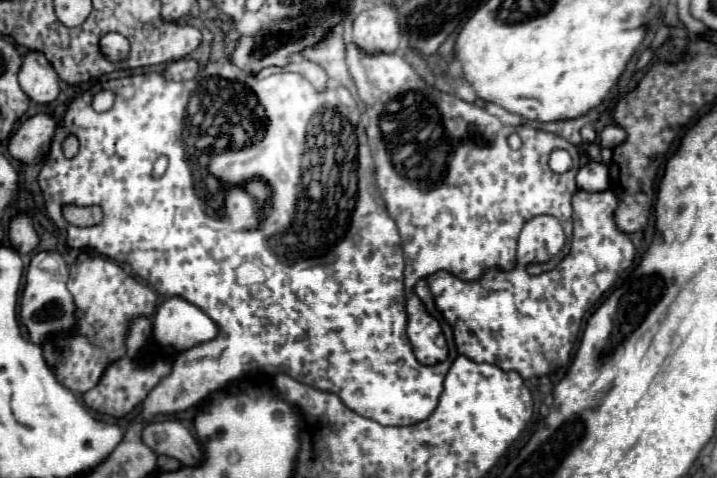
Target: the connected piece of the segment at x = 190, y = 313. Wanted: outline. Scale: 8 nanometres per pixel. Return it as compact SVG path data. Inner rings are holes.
M182 297L166 299L154 315L154 337L158 343L172 345L178 351L212 341L216 333L216 323L200 307Z

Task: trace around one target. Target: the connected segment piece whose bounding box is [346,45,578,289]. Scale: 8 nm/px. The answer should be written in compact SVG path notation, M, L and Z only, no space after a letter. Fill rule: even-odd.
M348 47L346 61L350 75L354 77L358 97L366 107L368 115L368 145L374 157L374 177L378 191L386 203L390 217L396 221L402 245L404 245L404 283L406 289L412 289L418 279L428 277L436 271L454 273L462 281L474 281L484 271L492 267L512 269L512 259L516 255L516 239L522 225L534 215L554 215L564 231L566 245L560 255L552 257L542 265L534 265L530 275L538 275L554 269L560 259L570 251L572 239L572 195L578 185L574 181L578 173L578 151L566 139L548 133L536 131L532 127L506 127L498 117L490 115L486 109L466 103L430 87L420 79L414 69L398 55L366 55L356 47ZM518 133L522 147L512 151L508 145L508 135ZM562 147L574 157L574 167L568 173L552 173L548 167L548 155L552 149Z

